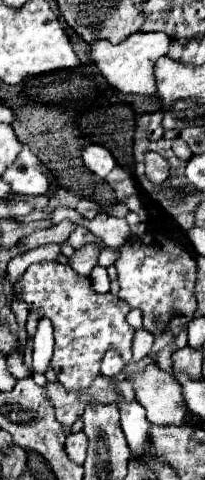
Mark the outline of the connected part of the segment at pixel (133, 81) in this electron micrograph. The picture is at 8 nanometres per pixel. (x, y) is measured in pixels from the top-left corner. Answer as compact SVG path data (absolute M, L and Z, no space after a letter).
M136 31L128 35L122 43L112 45L106 39L96 39L90 43L90 59L94 61L94 67L102 73L102 77L118 91L122 93L140 93L140 95L154 95L156 83L152 75L154 59L160 55L166 55L170 39L164 33L144 33Z

